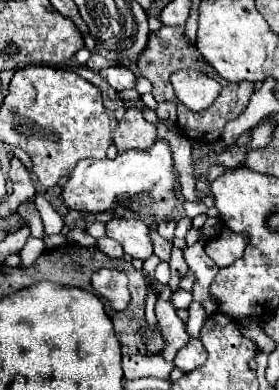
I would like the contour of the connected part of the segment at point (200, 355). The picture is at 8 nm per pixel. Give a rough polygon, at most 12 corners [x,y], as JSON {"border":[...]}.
{"border":[[190,339],[174,359],[178,369],[192,371],[206,363],[206,349]]}

